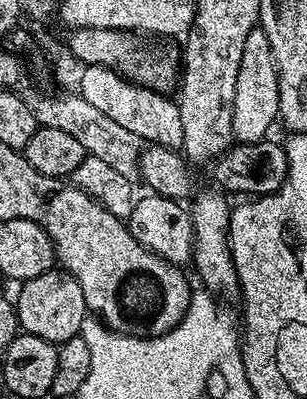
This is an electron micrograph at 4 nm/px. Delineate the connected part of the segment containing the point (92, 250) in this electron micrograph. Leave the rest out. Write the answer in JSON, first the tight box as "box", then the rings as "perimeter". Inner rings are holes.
{"box":[50,185,192,335],"perimeter":[[[72,185],[66,186],[66,193],[54,197],[54,236],[50,239],[54,243],[54,253],[61,270],[74,275],[80,289],[84,289],[87,312],[95,316],[104,313],[104,317],[108,315],[108,321],[112,321],[112,324],[120,321],[116,315],[118,311],[116,299],[110,297],[114,295],[114,289],[118,281],[124,277],[124,273],[138,267],[148,269],[148,265],[160,279],[164,279],[162,285],[166,293],[172,295],[164,315],[160,317],[162,327],[156,327],[158,335],[160,329],[163,335],[178,326],[179,321],[190,310],[192,286],[190,287],[185,273],[182,272],[185,270],[167,263],[165,259],[155,255],[150,248],[142,247],[123,220],[117,219],[111,211],[109,213],[104,213],[104,209],[100,211],[98,204],[88,203],[88,197],[82,197],[82,191],[72,193]]]}

